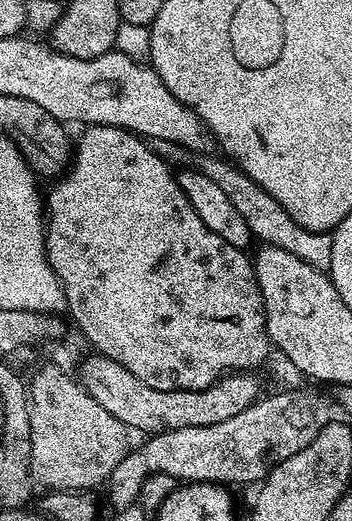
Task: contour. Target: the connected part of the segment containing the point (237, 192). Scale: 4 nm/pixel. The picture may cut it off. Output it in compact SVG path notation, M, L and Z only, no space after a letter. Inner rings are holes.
M165 140L154 141L153 147L155 153L168 164L172 166L194 165L201 174L205 174L205 178L209 178L209 182L217 182L218 188L229 197L229 202L233 202L237 214L241 214L241 218L245 218L245 226L249 226L251 235L256 241L272 244L281 250L289 250L289 254L294 254L295 257L301 258L301 262L322 272L330 269L332 233L310 232L305 230L305 226L297 226L297 222L293 222L293 218L289 218L285 206L281 206L281 202L277 202L277 198L273 198L265 190L261 190L261 186L257 186L234 163L223 158L217 160L211 154L196 155L179 144Z

